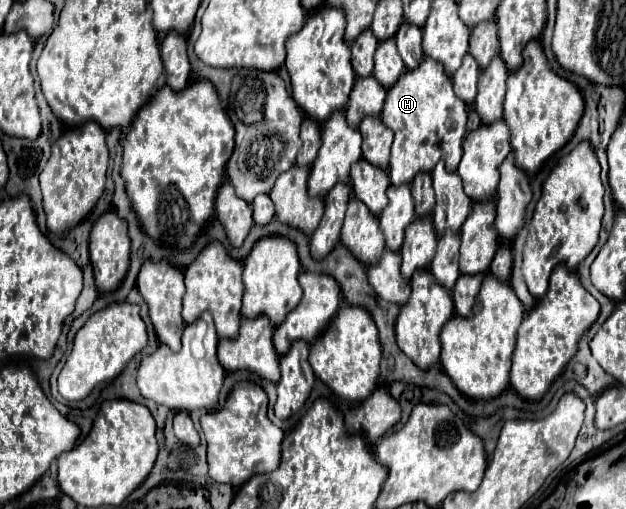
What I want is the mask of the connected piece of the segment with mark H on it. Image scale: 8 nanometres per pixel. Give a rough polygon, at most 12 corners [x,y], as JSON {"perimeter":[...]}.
{"perimeter":[[425,56],[387,90],[391,184],[457,170],[465,102]]}

